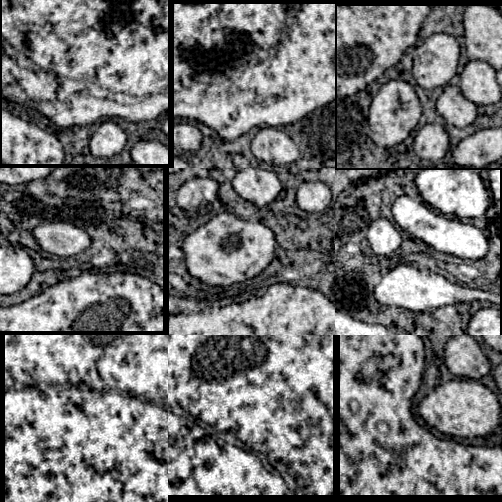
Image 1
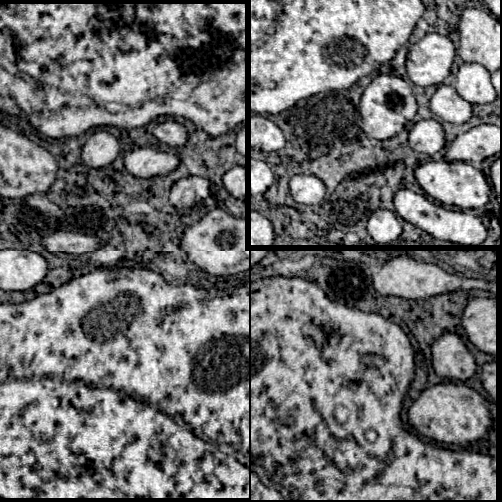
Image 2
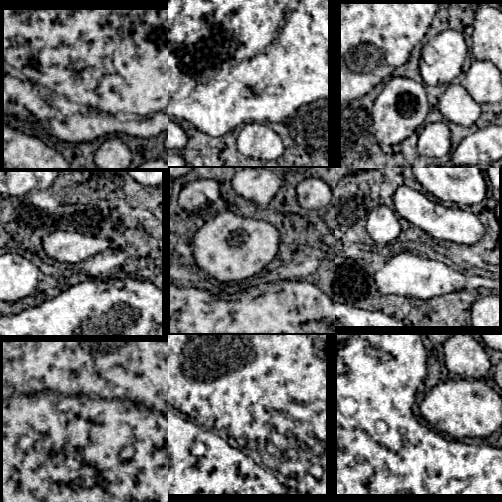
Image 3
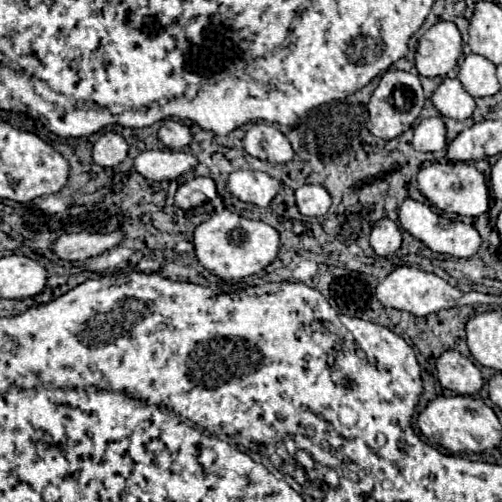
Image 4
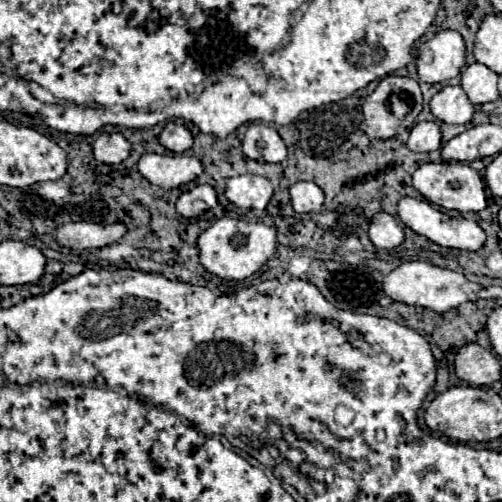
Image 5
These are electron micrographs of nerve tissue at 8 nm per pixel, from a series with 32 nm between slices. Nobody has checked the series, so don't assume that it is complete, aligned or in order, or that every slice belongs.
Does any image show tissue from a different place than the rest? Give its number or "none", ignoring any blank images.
none

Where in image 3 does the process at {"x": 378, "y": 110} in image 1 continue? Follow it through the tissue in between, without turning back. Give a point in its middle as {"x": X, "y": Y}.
{"x": 400, "y": 110}

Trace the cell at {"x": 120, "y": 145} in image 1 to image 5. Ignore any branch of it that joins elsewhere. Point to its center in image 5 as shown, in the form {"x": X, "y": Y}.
{"x": 110, "y": 149}

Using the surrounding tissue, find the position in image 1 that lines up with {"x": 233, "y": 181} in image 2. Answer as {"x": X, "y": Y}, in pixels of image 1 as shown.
{"x": 243, "y": 184}

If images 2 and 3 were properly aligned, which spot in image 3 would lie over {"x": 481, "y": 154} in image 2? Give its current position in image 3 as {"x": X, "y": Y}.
{"x": 488, "y": 158}

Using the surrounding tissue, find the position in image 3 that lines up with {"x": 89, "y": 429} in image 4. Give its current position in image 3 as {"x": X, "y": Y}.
{"x": 92, "y": 435}

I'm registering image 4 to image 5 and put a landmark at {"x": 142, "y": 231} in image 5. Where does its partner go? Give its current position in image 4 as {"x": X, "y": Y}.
{"x": 141, "y": 231}

